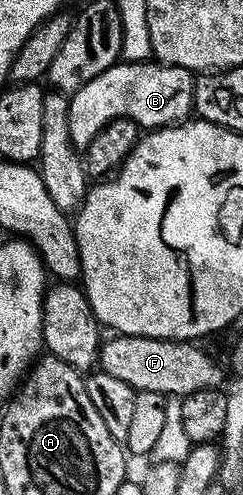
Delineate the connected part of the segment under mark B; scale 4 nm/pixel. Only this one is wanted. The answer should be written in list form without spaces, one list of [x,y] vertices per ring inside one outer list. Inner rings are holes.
[[[157,60],[145,62],[117,61],[100,76],[88,80],[70,100],[70,139],[72,144],[85,148],[112,120],[127,118],[147,131],[160,126],[177,126],[187,121],[194,109],[195,71],[179,66],[169,66]]]

